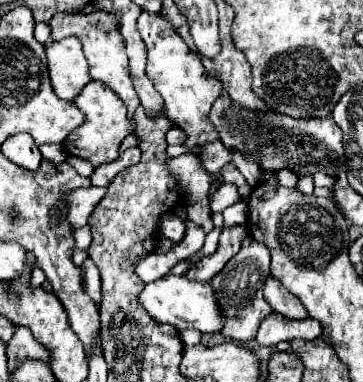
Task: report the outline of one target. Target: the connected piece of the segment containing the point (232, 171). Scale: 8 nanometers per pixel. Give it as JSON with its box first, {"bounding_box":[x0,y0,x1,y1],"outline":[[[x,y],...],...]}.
{"bounding_box":[222,162,248,190],"outline":[[[230,162],[230,164],[226,164],[222,170],[222,176],[224,176],[225,183],[236,184],[240,190],[244,190],[244,188],[248,188],[248,182],[246,182],[246,178],[238,172],[238,168]]]}

